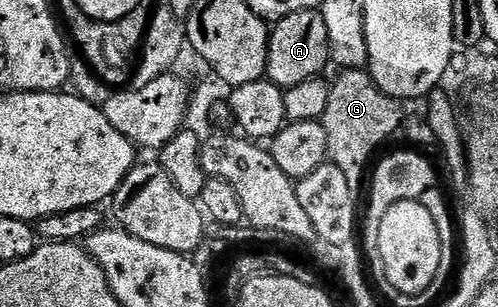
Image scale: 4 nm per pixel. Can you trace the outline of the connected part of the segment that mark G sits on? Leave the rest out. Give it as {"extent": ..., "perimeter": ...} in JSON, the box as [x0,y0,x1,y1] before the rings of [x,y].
{"extent":[321,70,404,198],"perimeter":[[[346,70],[341,75],[338,81],[335,79],[330,85],[328,110],[324,110],[321,121],[324,134],[328,134],[329,163],[344,170],[348,186],[354,197],[358,198],[364,192],[364,181],[367,179],[368,165],[371,163],[370,155],[385,140],[389,141],[393,137],[394,131],[400,126],[404,112],[403,109],[398,109],[401,108],[399,101],[378,89],[369,71]]]}

